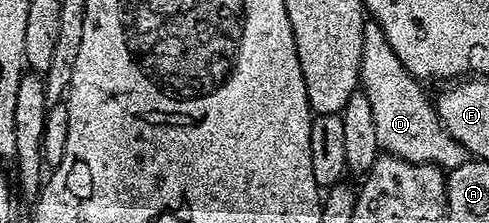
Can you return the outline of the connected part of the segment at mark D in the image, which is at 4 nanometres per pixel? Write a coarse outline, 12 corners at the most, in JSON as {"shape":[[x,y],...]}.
{"shape":[[364,29],[361,94],[387,155],[471,162],[384,29]]}

